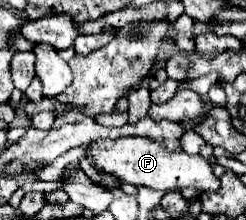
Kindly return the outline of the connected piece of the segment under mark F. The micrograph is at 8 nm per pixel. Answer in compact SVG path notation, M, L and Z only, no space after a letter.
M120 137L116 141L100 139L86 147L86 157L92 161L92 165L116 175L118 179L124 179L132 185L146 185L150 189L170 191L170 189L184 189L194 187L200 191L220 189L220 179L214 175L212 165L202 155L190 155L182 147L176 151L168 151L168 147L148 139L148 137Z

